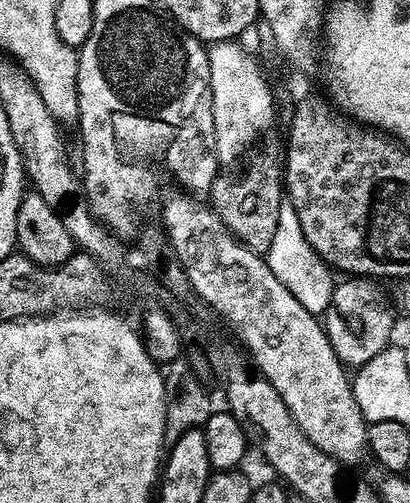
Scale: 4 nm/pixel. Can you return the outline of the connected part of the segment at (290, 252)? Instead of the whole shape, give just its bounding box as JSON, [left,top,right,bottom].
[266,201,335,316]

